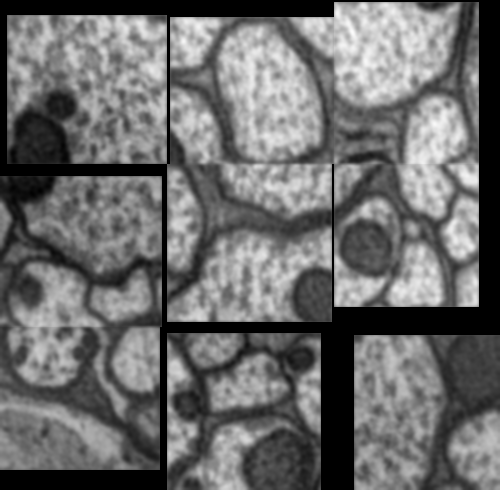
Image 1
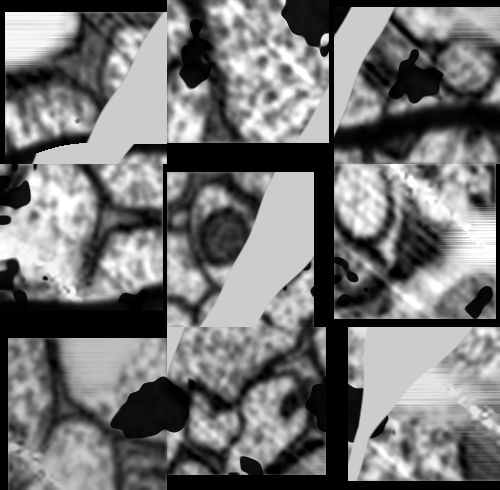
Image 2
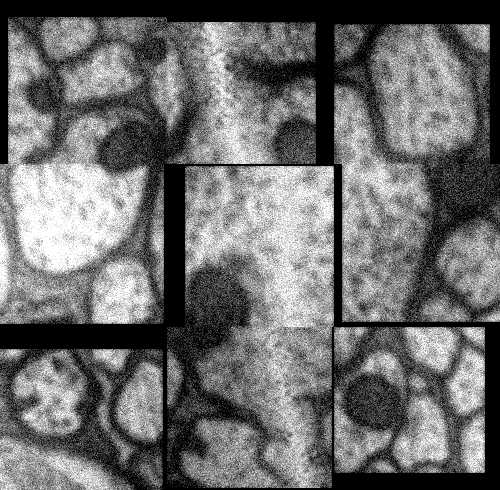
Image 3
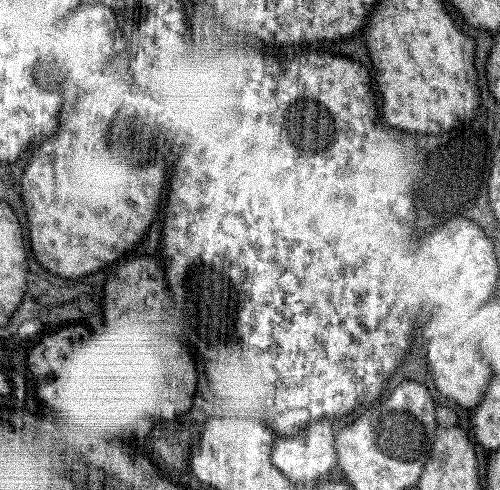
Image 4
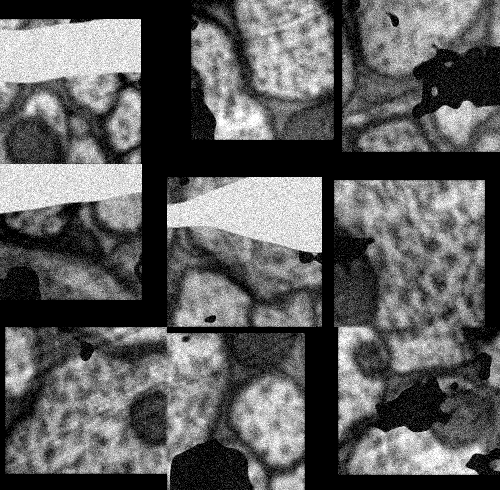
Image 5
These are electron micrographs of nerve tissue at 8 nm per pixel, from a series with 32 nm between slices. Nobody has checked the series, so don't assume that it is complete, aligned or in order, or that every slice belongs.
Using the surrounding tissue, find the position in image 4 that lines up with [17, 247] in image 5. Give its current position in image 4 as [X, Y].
[51, 421]

